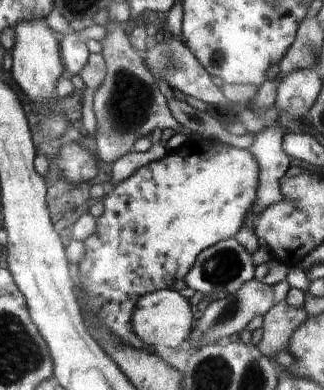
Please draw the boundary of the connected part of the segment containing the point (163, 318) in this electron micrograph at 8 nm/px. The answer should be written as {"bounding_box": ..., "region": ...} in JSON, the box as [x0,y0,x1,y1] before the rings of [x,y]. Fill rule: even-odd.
{"bounding_box":[132,289,193,348],"region":[[[167,289],[154,290],[141,296],[132,314],[133,332],[149,347],[167,346],[180,348],[190,335],[193,324],[193,313],[188,300],[179,291]]]}

